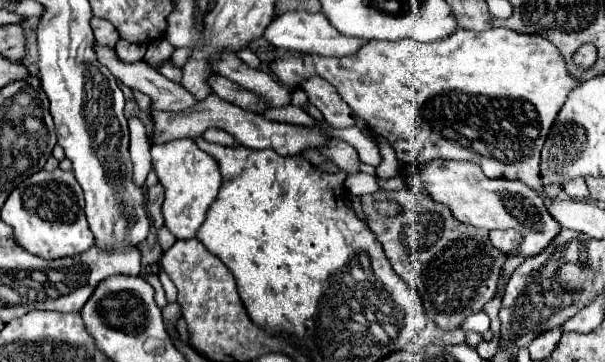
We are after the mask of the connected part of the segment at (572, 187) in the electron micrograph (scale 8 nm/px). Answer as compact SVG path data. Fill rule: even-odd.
M568 179L568 181L564 181L564 191L566 191L572 199L588 199L588 191L586 191L584 181Z

